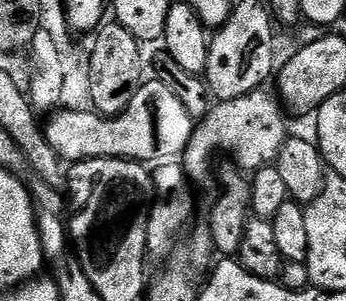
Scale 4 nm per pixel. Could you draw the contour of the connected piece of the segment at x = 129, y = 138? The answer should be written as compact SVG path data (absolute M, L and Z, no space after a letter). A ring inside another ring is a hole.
M157 80L143 81L126 110L114 117L106 117L90 108L58 108L47 118L50 119L45 119L44 129L48 144L70 164L86 158L127 158L143 164L178 160L186 153L196 125L196 119L188 116L184 104L180 104L168 84ZM70 122L78 122L78 126L70 130Z

